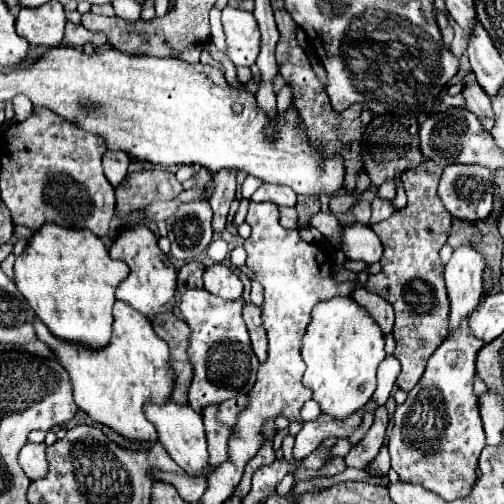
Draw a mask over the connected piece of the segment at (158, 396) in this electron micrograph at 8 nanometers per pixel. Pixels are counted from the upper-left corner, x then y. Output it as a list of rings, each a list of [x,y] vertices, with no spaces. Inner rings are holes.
[[[116,302],[112,342],[98,352],[90,352],[80,346],[68,346],[68,342],[52,338],[52,334],[48,334],[48,328],[40,320],[34,322],[34,330],[40,340],[48,342],[56,350],[60,364],[72,378],[74,402],[92,418],[92,422],[104,424],[134,442],[158,440],[154,424],[150,424],[144,416],[144,404],[152,402],[162,406],[164,402],[168,402],[174,390],[176,374],[170,366],[168,344],[156,336],[152,324],[142,318],[140,312],[132,310],[128,304]]]

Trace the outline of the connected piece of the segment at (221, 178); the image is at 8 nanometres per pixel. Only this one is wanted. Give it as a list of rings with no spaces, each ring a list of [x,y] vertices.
[[[220,170],[214,176],[214,192],[210,198],[212,210],[214,210],[214,220],[212,220],[212,230],[214,232],[222,232],[226,226],[226,216],[228,216],[228,208],[230,202],[234,200],[236,194],[236,172],[234,170]]]

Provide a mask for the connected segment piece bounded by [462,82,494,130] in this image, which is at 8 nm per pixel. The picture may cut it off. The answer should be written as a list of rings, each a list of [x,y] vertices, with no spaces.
[[[470,82],[464,88],[464,98],[466,98],[466,108],[476,114],[484,130],[490,130],[494,126],[494,114],[492,114],[492,104],[490,98],[484,94],[478,82]]]

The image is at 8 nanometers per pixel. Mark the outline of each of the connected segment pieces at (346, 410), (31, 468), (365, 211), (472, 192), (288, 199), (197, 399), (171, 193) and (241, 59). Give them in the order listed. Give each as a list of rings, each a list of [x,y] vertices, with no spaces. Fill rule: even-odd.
[[[330,298],[316,304],[312,310],[312,322],[302,340],[302,358],[306,362],[302,384],[312,390],[312,400],[320,404],[324,414],[344,420],[362,410],[376,390],[376,368],[386,358],[384,334],[376,328],[370,314],[366,314],[352,298]]]
[[[26,443],[20,450],[20,465],[24,468],[30,480],[40,480],[48,474],[48,460],[46,460],[46,444]]]
[[[358,202],[356,206],[354,206],[354,218],[356,218],[356,222],[360,222],[360,224],[368,224],[368,218],[370,218],[370,204],[368,202]]]
[[[448,166],[440,176],[438,196],[452,218],[464,222],[486,220],[494,202],[490,170],[484,166]],[[460,178],[480,178],[484,182],[458,182]]]
[[[262,184],[252,194],[252,200],[256,200],[256,202],[268,200],[268,202],[274,202],[278,206],[294,206],[296,204],[296,194],[292,190],[288,190],[286,186],[268,186],[268,184]]]
[[[188,290],[188,294],[182,294],[180,312],[192,330],[188,354],[194,366],[194,380],[188,390],[188,402],[198,414],[212,404],[222,404],[228,398],[248,394],[256,382],[260,362],[250,346],[248,330],[242,320],[242,306],[244,300],[224,302],[206,290]]]
[[[166,170],[130,172],[116,186],[116,216],[126,218],[152,200],[174,200],[182,184]]]
[[[226,6],[222,14],[226,14],[228,58],[234,66],[252,66],[260,52],[260,30],[254,14],[232,6]]]

